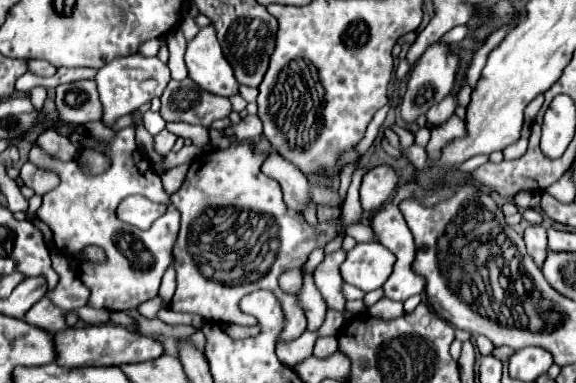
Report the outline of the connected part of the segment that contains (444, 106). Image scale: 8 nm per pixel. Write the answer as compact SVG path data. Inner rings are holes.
M447 95L439 105L435 105L435 109L429 109L427 111L427 123L431 127L437 127L441 125L443 121L447 121L447 117L451 117L451 113L455 111L457 107L457 101L453 95Z

